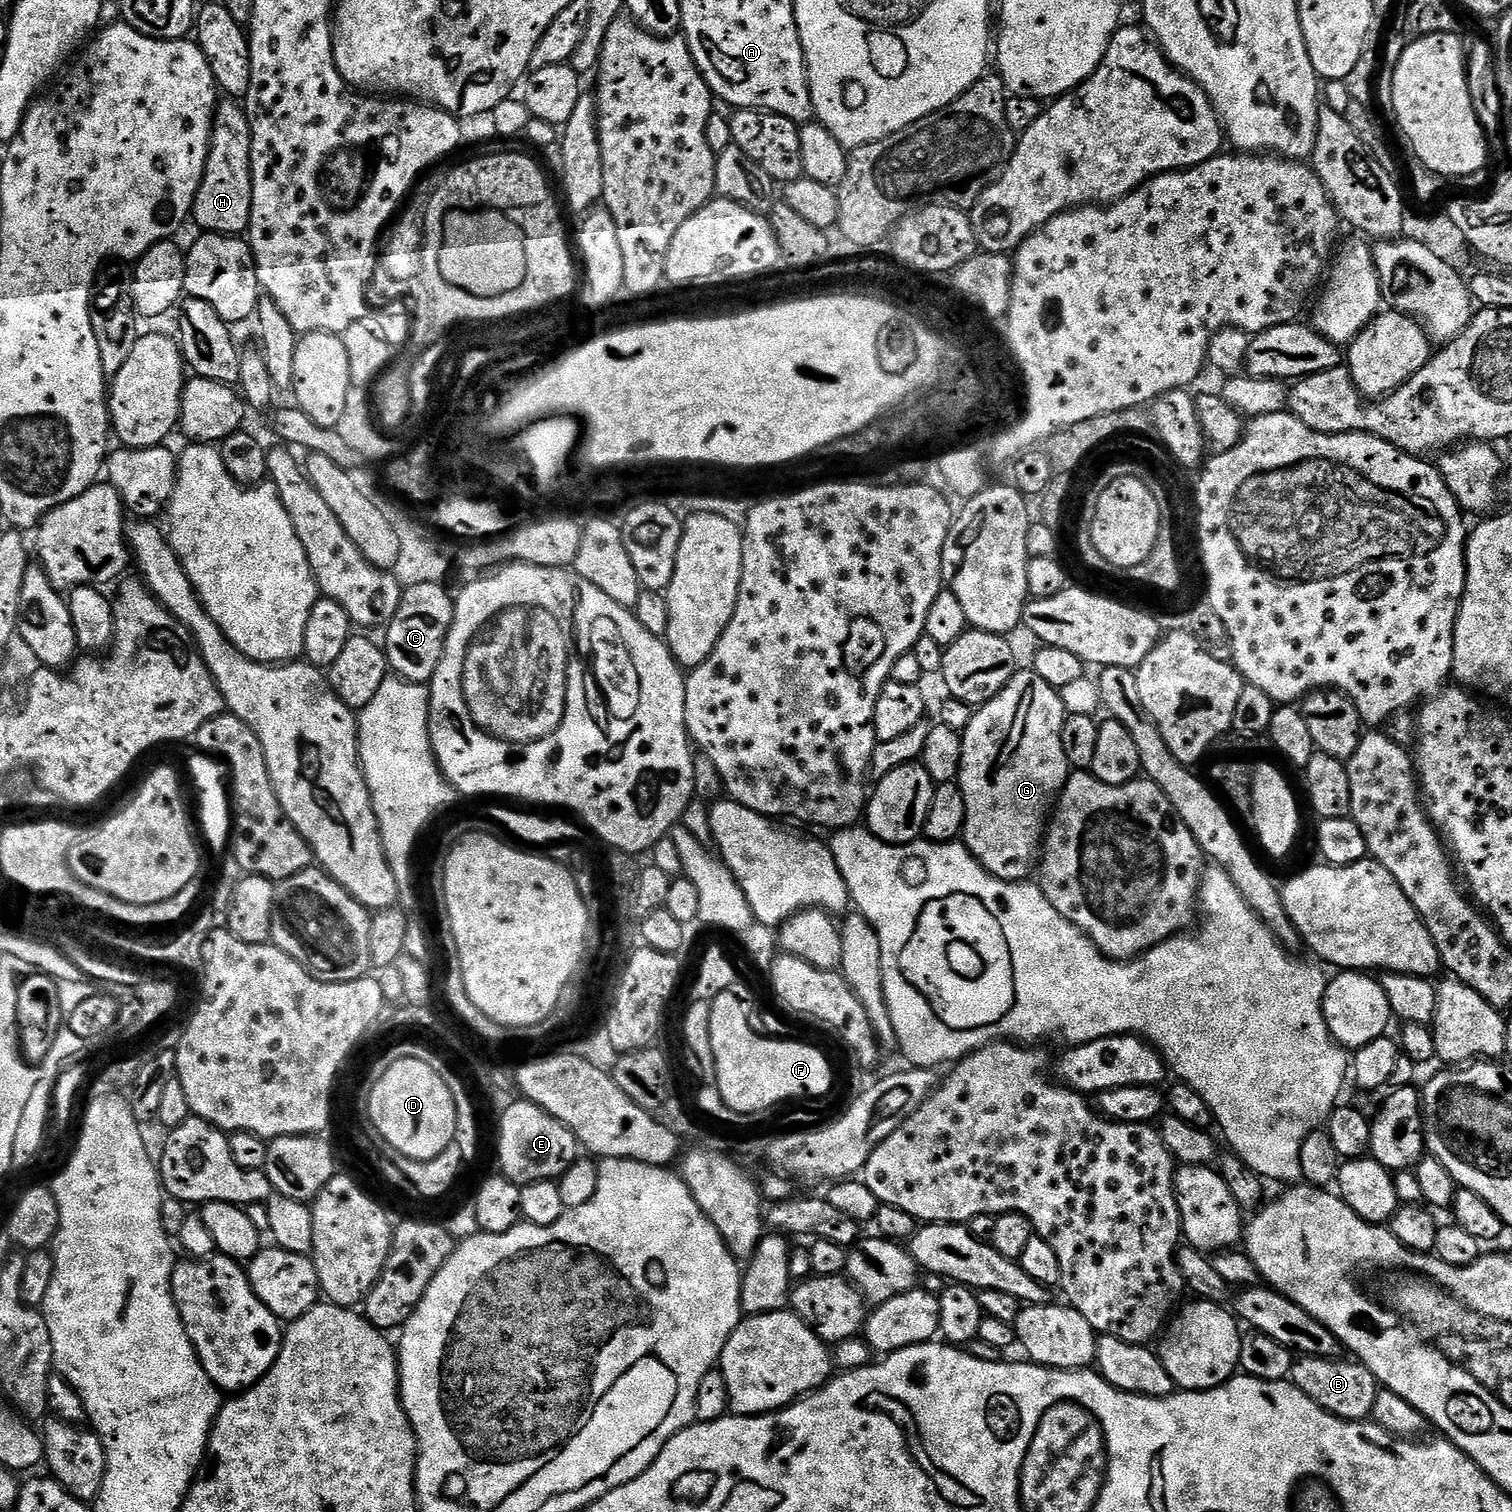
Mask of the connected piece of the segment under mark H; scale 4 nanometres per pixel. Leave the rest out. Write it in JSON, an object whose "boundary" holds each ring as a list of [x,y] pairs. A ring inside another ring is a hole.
{"boundary":[[[236,102],[217,103],[212,121],[212,144],[208,148],[206,170],[194,198],[191,219],[205,233],[240,236],[247,233],[252,205],[252,131],[248,116]]]}

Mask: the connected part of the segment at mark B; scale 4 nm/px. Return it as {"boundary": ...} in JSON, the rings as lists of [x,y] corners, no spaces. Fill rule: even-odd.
{"boundary":[[[1300,1356],[1293,1363],[1291,1383],[1295,1384],[1298,1390],[1302,1390],[1306,1398],[1318,1402],[1322,1410],[1343,1420],[1367,1421],[1374,1410],[1374,1398],[1378,1398],[1382,1385],[1365,1364],[1352,1358],[1344,1359],[1323,1360],[1318,1356]]]}

